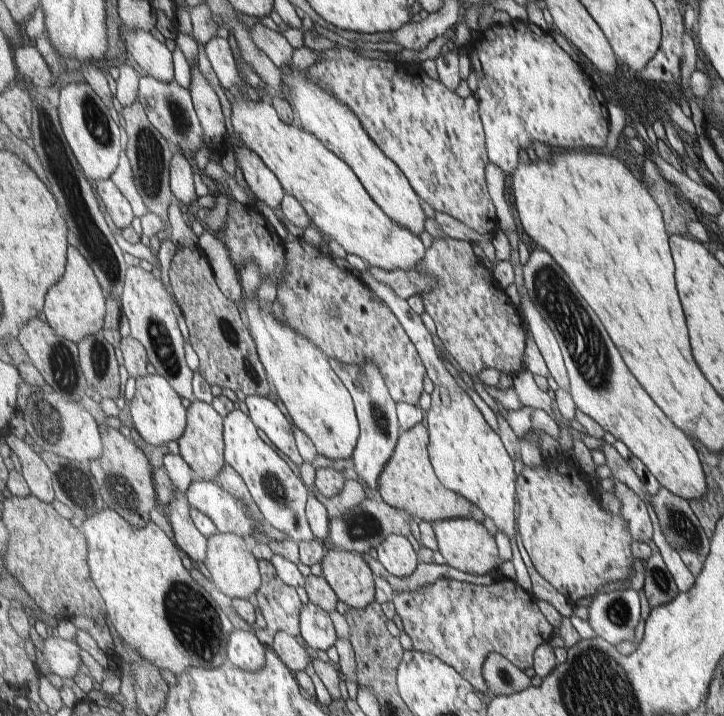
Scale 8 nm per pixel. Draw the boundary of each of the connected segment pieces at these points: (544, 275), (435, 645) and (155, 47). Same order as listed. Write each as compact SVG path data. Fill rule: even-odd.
M543 248L534 250L523 266L523 279L530 299L559 341L575 406L623 441L649 467L663 487L690 502L705 497L708 484L694 441L665 414L632 374L604 322L556 258Z
M441 578L435 584L425 586L421 592L401 592L395 594L394 606L402 620L405 640L411 642L413 649L431 653L449 663L463 678L476 686L486 700L491 696L488 682L484 677L484 664L491 653L506 656L522 671L534 666L536 650L554 636L553 626L535 604L532 593L527 593L515 581L495 578L492 585L476 585L456 579Z
M125 24L120 32L125 47L147 75L153 75L163 82L171 82L175 78L173 51L166 43L161 44L151 32L133 30Z

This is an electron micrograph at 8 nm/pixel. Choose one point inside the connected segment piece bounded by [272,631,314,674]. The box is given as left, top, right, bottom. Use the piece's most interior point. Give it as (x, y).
(292, 650)

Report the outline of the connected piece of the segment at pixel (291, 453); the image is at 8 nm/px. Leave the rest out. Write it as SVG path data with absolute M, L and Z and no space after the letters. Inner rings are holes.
M253 395L247 398L245 404L250 418L265 432L269 441L277 446L277 450L285 454L294 465L301 466L304 459L297 448L297 440L293 434L294 424L281 412L273 398Z

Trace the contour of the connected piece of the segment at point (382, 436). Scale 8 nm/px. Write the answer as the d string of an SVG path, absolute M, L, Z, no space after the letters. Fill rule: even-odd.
M333 359L330 363L333 366L333 370L336 370L337 375L340 376L343 383L348 387L349 392L351 392L358 419L360 420L360 438L352 457L354 469L357 472L357 476L367 486L371 486L373 490L378 490L379 478L385 471L393 452L395 452L395 446L399 442L401 429L397 416L398 404L393 400L391 392L387 388L387 382L385 382L385 376L381 374L381 368L375 366L373 362L371 364L355 364L353 366Z

